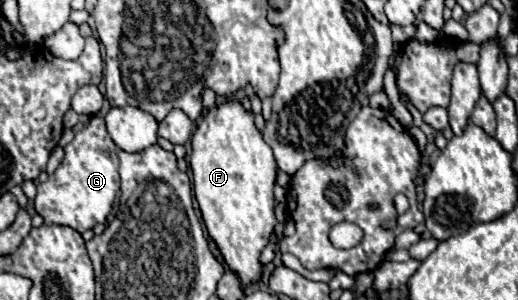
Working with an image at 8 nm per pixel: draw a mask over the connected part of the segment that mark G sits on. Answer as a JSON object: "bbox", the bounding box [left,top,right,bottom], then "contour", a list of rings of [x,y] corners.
{"bbox":[34,116,120,232],"contour":[[[92,116],[88,126],[74,134],[74,140],[64,146],[64,158],[56,172],[42,184],[38,184],[38,196],[34,200],[36,212],[44,218],[44,224],[70,226],[76,232],[86,232],[94,224],[104,224],[112,210],[114,196],[120,188],[118,156],[112,138],[106,132],[104,118]]]}

